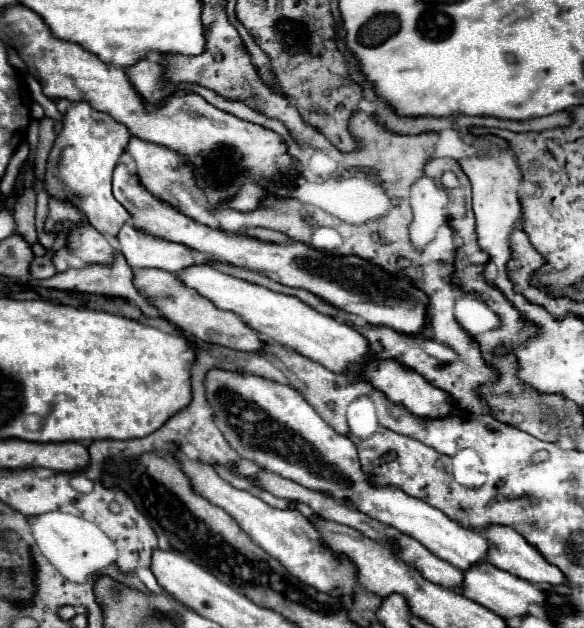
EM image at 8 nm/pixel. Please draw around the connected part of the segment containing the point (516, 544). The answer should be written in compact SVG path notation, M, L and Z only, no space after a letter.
M489 526L489 528L485 528L483 534L485 534L485 538L491 544L491 550L487 554L487 560L493 566L497 566L497 568L501 568L501 570L505 570L505 572L521 578L521 580L527 580L531 584L559 586L559 584L565 584L567 582L565 574L559 568L555 568L555 564L547 562L545 556L535 546L531 546L521 534L517 534L513 528L509 528L509 526Z

